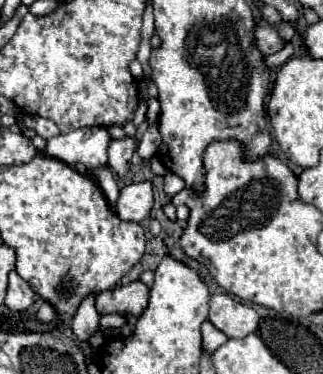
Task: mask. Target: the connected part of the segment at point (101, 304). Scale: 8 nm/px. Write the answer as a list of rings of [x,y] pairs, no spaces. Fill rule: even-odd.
[[[136,280],[126,286],[118,286],[112,292],[104,292],[96,296],[96,310],[100,314],[120,314],[120,316],[132,316],[138,318],[144,314],[148,306],[150,290],[144,282]]]

